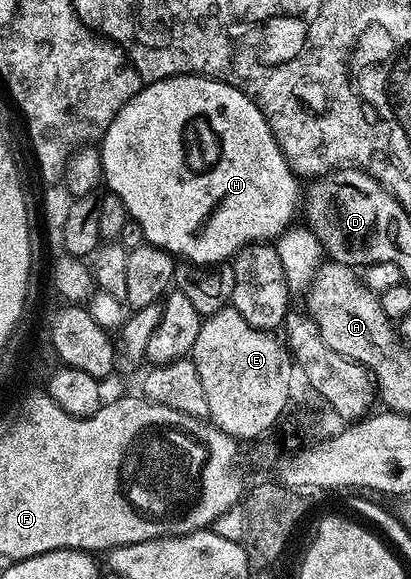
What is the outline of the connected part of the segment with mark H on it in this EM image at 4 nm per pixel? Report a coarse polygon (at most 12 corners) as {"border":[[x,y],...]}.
{"border":[[148,82],[98,152],[144,240],[223,265],[294,224],[265,112]]}

